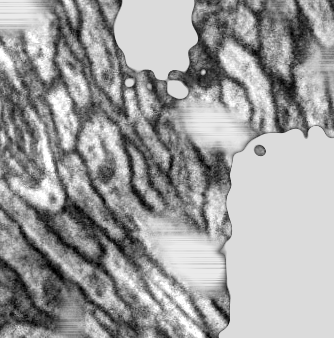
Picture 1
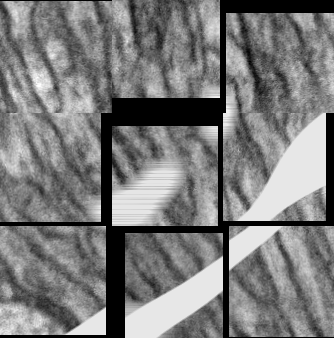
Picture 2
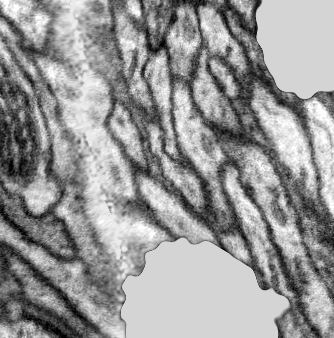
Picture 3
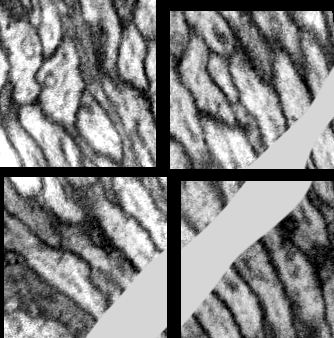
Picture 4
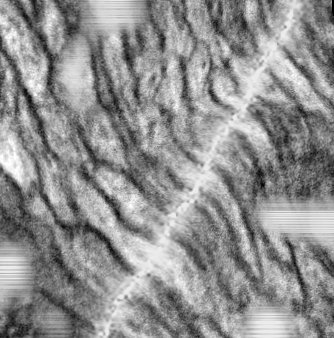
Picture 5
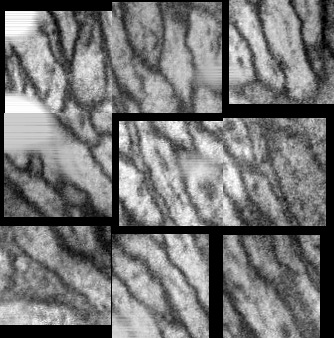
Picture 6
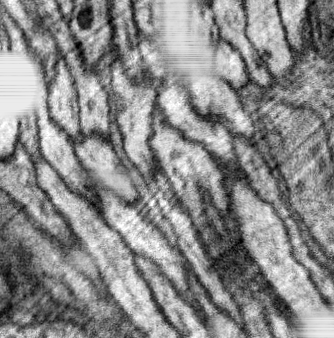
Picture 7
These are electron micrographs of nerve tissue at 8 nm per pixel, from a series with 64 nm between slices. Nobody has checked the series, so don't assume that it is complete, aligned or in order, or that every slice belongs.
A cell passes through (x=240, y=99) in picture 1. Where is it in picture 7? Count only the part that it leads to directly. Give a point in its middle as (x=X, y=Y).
(x=229, y=65)

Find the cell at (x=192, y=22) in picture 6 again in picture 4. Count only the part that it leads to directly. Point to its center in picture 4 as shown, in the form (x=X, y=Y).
(x=192, y=66)

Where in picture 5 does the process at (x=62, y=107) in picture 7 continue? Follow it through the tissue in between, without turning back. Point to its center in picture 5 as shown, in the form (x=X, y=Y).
(x=60, y=130)

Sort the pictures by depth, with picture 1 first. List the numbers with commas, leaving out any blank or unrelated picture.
1, 2, 3, 4, 5, 6, 7

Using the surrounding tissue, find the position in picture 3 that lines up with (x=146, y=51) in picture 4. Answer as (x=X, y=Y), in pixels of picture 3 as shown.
(x=170, y=57)

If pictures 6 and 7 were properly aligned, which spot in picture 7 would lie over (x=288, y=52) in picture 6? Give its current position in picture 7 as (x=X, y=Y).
(x=283, y=67)

